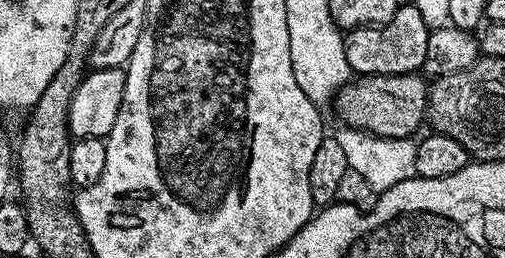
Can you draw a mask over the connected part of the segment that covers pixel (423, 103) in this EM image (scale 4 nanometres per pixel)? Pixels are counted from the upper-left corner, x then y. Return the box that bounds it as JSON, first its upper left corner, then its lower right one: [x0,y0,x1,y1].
[334,73,429,138]

